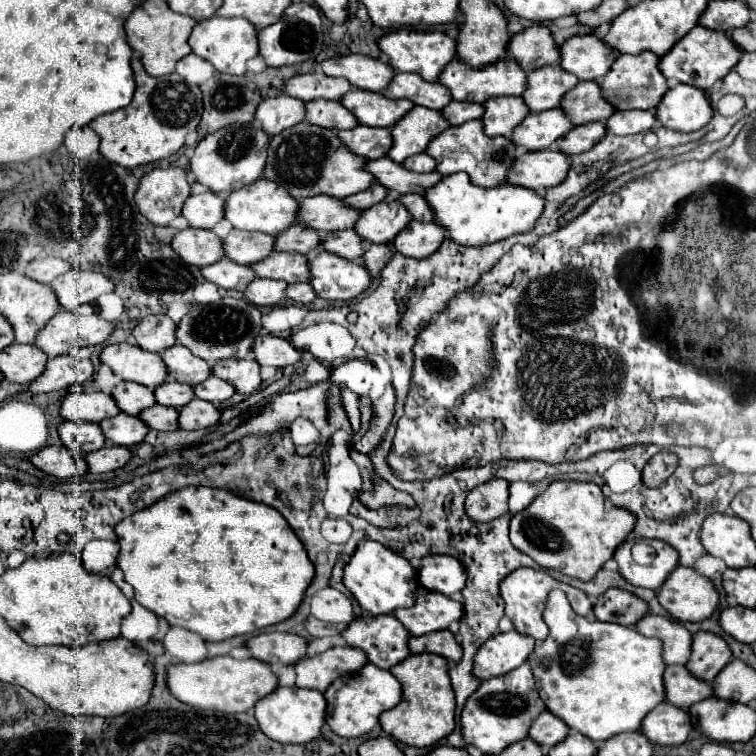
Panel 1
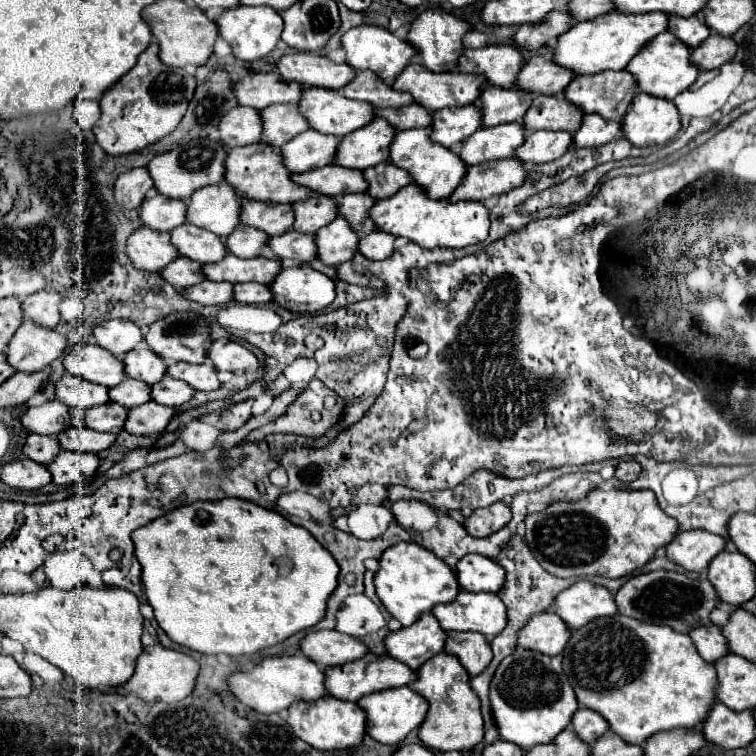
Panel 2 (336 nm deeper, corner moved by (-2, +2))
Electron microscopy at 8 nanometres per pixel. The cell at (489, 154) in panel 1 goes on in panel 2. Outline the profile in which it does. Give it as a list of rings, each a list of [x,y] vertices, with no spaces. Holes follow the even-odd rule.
[[[430,128],[398,132],[390,146],[390,162],[396,164],[398,168],[406,168],[412,174],[414,182],[422,182],[430,198],[448,198],[460,186],[468,170],[468,166],[456,152],[430,138]]]

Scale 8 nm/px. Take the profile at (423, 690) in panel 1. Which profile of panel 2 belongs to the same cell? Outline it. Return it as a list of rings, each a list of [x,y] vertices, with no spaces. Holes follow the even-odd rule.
[[[440,652],[424,662],[422,668],[416,670],[416,680],[408,684],[414,692],[426,698],[428,714],[418,728],[418,738],[424,746],[448,752],[448,750],[470,750],[478,744],[484,736],[482,716],[480,716],[480,702],[470,686],[470,675],[460,660],[452,654]],[[446,708],[454,708],[454,716],[446,716]]]

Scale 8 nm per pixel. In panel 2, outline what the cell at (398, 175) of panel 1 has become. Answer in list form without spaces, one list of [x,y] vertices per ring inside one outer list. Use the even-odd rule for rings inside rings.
[[[324,166],[318,170],[310,170],[306,174],[296,174],[294,182],[328,196],[342,196],[348,192],[366,192],[368,182],[360,170],[350,170],[344,166]]]

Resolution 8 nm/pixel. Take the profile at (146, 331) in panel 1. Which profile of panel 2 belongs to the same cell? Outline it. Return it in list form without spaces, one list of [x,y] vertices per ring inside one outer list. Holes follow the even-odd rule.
[[[106,320],[94,328],[92,338],[92,342],[110,350],[116,356],[124,356],[140,342],[144,342],[144,334],[130,320]]]

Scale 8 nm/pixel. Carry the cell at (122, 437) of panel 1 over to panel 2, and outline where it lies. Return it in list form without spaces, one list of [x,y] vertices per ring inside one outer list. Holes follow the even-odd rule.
[[[70,426],[62,434],[58,434],[62,450],[72,450],[72,452],[104,452],[108,450],[116,434],[112,432],[98,432],[98,430],[88,430],[88,428],[74,428]]]

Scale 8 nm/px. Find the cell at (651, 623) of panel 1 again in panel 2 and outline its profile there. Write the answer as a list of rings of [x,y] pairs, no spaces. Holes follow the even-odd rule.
[[[698,626],[690,630],[690,638],[698,650],[698,654],[706,662],[716,662],[726,656],[726,638],[722,636],[718,626]]]

